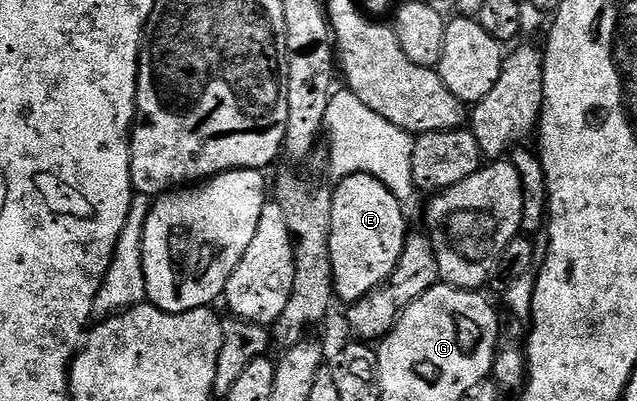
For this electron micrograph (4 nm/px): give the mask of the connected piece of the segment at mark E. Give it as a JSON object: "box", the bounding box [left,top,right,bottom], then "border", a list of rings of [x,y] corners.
{"box":[330,175,406,305],"border":[[[352,175],[336,183],[336,192],[330,195],[330,261],[332,286],[337,300],[345,299],[351,305],[366,297],[380,283],[390,278],[404,252],[406,230],[402,203],[392,191],[374,176]]]}

